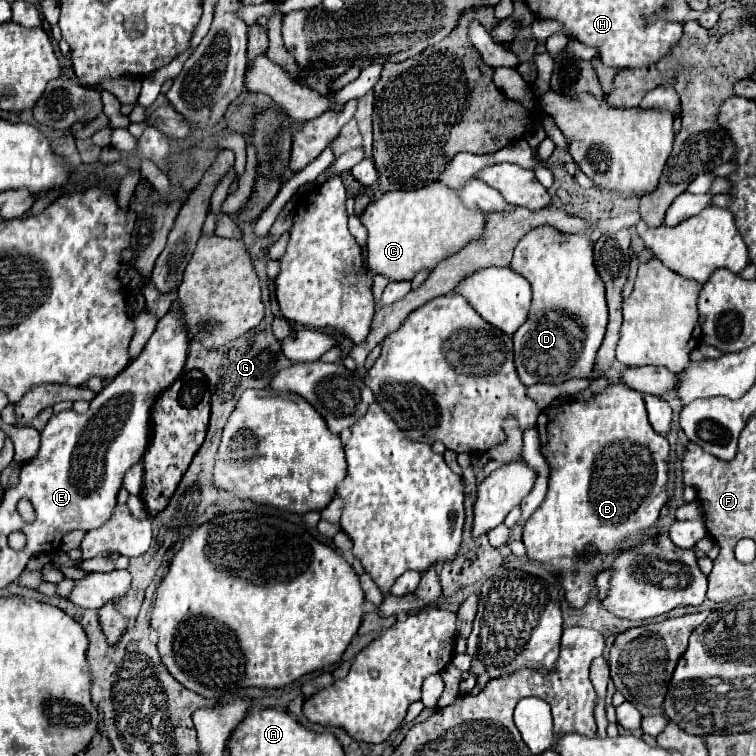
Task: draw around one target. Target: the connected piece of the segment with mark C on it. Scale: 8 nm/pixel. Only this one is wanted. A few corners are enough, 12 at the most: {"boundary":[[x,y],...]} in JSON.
{"boundary":[[444,183],[388,191],[360,221],[390,281],[480,241],[482,211]]}

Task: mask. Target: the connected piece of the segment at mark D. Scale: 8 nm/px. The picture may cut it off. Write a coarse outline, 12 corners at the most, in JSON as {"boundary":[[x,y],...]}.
{"boundary":[[536,227],[510,269],[534,293],[522,383],[590,379],[608,325],[590,237]]}

